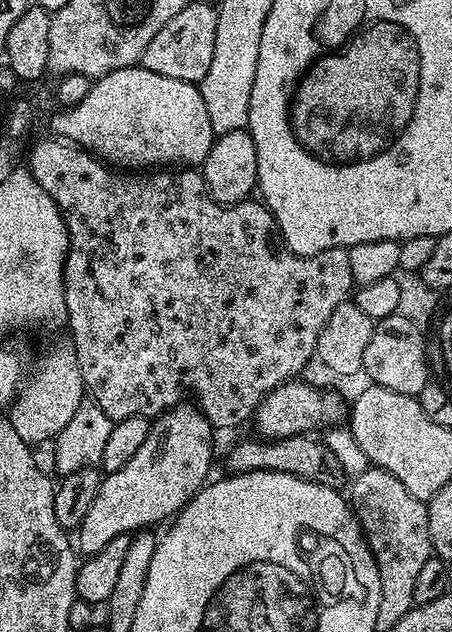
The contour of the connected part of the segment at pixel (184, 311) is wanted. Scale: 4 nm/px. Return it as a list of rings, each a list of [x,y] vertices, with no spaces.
[[[40,141],[33,149],[31,146],[26,165],[35,181],[54,199],[68,228],[68,254],[64,260],[64,302],[68,312],[66,326],[72,332],[70,344],[78,355],[78,367],[82,367],[82,383],[87,396],[96,401],[98,407],[106,411],[106,415],[110,415],[113,423],[131,417],[155,419],[167,409],[181,404],[185,400],[184,392],[196,396],[195,404],[213,430],[236,429],[243,421],[251,422],[260,400],[266,394],[303,374],[300,372],[307,367],[308,360],[316,357],[318,335],[322,335],[326,319],[334,315],[334,307],[349,300],[354,282],[350,275],[347,248],[337,247],[309,257],[300,257],[278,244],[276,221],[267,205],[256,199],[239,201],[236,205],[219,205],[208,194],[203,172],[195,168],[180,167],[175,171],[117,171],[71,143],[52,141]]]

